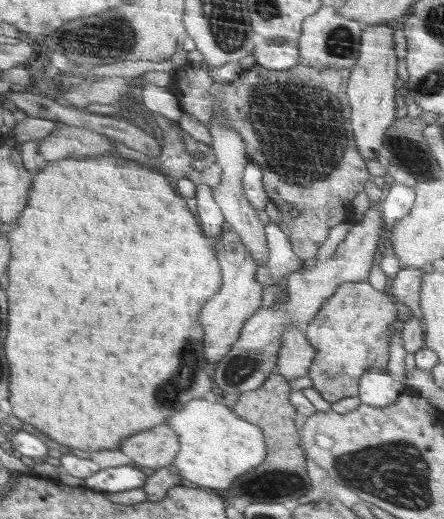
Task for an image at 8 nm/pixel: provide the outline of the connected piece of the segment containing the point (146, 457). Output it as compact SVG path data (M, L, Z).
M166 422L131 435L119 450L138 466L160 469L171 465L180 451L179 436Z

